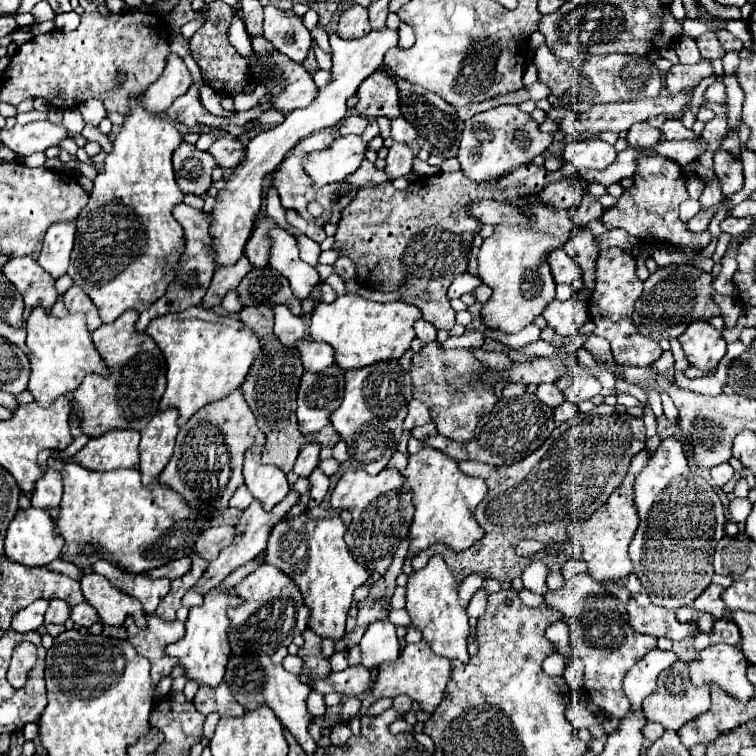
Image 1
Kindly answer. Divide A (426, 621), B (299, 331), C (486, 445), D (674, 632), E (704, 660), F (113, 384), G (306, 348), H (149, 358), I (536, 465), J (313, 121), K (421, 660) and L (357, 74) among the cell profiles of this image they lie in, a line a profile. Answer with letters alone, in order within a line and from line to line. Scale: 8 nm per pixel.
A
B
C
D
E
F H
G
I
J L
K

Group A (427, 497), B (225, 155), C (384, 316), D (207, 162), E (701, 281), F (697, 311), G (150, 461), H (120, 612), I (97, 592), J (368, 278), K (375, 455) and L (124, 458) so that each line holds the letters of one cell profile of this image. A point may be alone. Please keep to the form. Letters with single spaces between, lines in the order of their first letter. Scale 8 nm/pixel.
A
B
C
D
E F
G
H I
J
K
L

